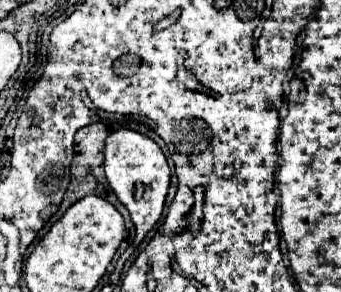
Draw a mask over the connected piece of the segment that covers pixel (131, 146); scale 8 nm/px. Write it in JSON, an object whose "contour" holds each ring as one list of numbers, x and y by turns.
{"contour":[[118,129,112,131,106,139,104,147,104,169,106,179,114,193,118,195,120,203,130,211,130,217,136,225,136,245,146,237,146,233,158,223,165,206,168,187,170,187,170,167,162,153,162,149,148,137,140,135,132,129]]}

